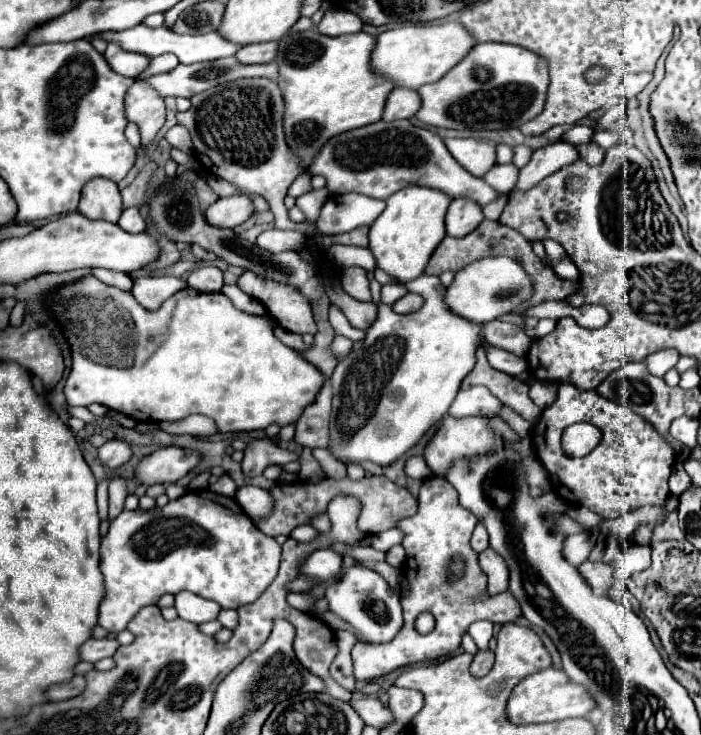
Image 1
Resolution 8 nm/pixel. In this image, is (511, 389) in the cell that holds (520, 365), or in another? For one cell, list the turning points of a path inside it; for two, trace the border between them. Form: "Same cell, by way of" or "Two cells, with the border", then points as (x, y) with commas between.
Two cells, with the border (483, 356), (487, 358), (489, 365), (491, 365), (493, 369), (501, 371), (501, 373), (508, 373), (509, 375), (517, 376)

